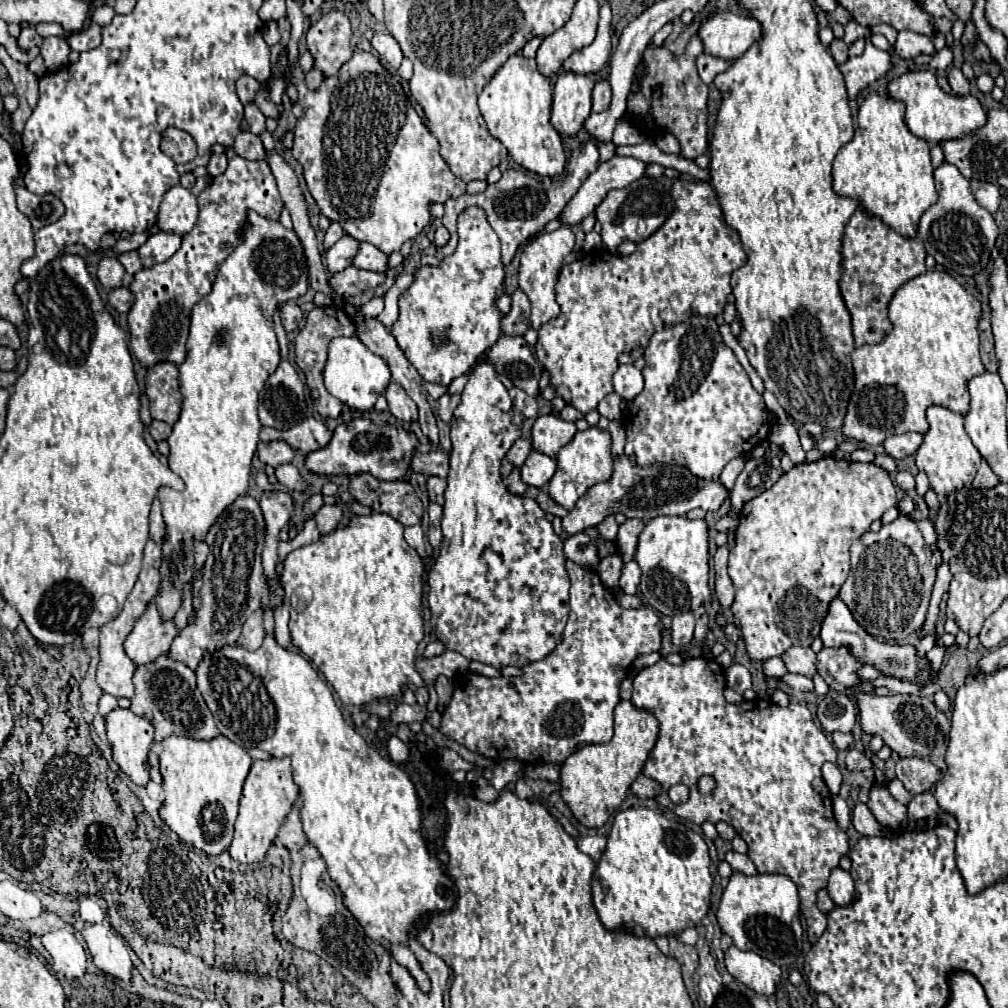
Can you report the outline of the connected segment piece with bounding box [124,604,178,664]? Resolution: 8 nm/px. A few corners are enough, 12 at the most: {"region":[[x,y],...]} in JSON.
{"region":[[150,604],[126,638],[134,664],[170,650],[178,628]]}

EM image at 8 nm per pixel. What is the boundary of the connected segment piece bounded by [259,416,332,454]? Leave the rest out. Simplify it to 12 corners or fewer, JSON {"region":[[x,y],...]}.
{"region":[[310,416],[290,430],[262,428],[262,442],[286,440],[310,454],[330,442],[332,432]]}

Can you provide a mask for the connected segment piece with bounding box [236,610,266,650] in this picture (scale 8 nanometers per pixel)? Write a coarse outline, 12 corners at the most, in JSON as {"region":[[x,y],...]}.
{"region":[[262,612],[250,614],[236,644],[258,650],[264,638]]}

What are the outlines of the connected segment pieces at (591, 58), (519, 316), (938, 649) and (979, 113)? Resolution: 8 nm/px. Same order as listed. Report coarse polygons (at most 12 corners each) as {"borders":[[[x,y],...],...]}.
{"borders":[[[600,6],[596,40],[574,52],[564,70],[596,74],[611,55],[611,7]],[[522,290],[512,294],[512,310],[502,316],[502,332],[524,334],[530,300]],[[934,646],[928,652],[934,674],[940,670],[946,646]],[[934,72],[888,84],[910,132],[928,144],[986,124],[980,100],[940,90]]]}

